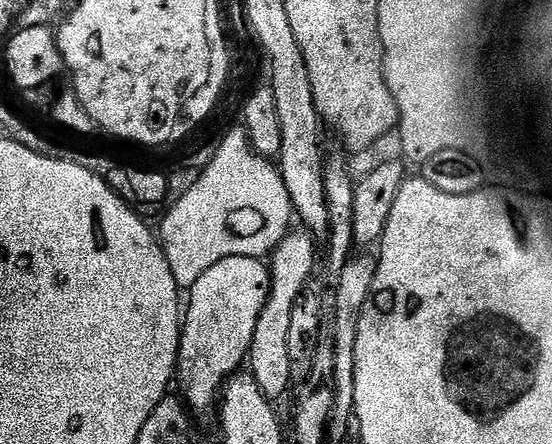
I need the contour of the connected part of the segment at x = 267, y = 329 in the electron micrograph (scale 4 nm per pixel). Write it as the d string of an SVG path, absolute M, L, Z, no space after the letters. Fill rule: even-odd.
M299 234L285 235L270 256L271 287L268 300L254 325L254 337L251 345L248 346L247 370L257 382L258 389L269 401L276 401L279 395L286 394L287 396L293 386L289 350L286 346L290 330L291 310L301 302L314 275L314 270L312 271L314 263L312 257L313 240L307 234Z

